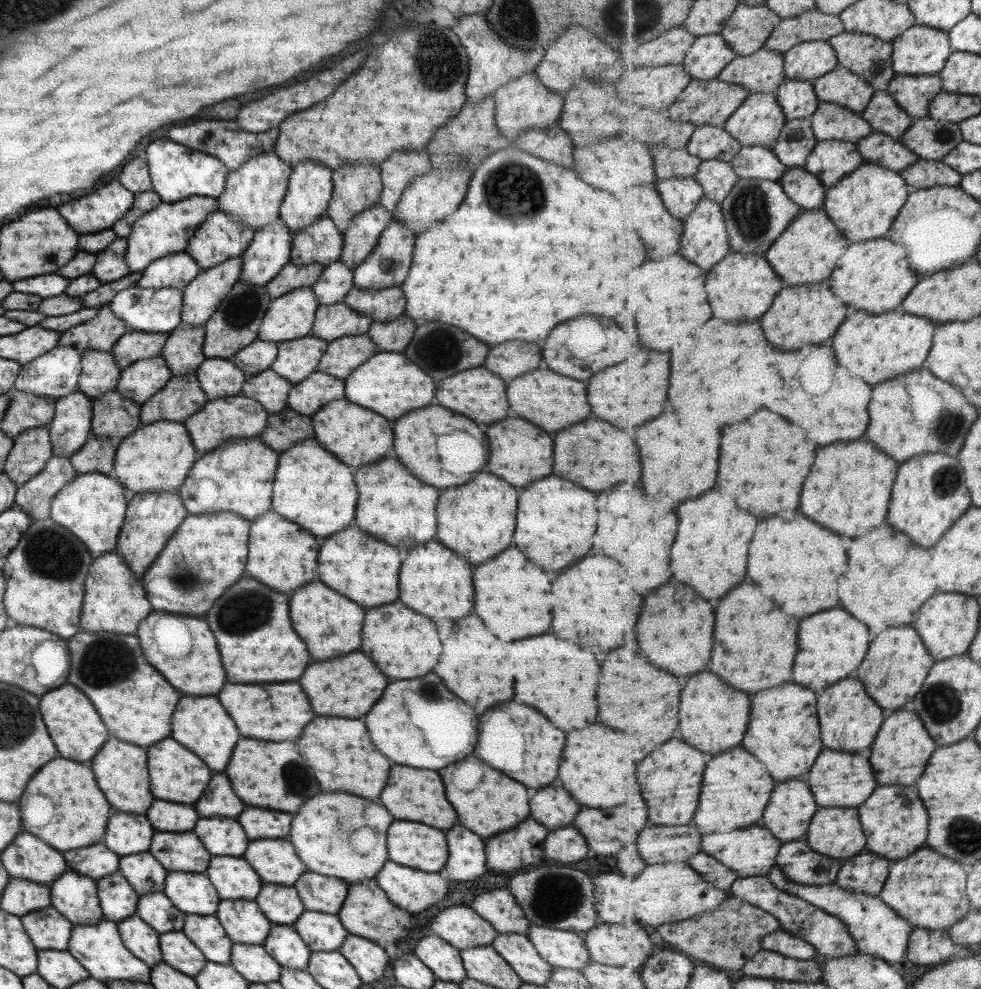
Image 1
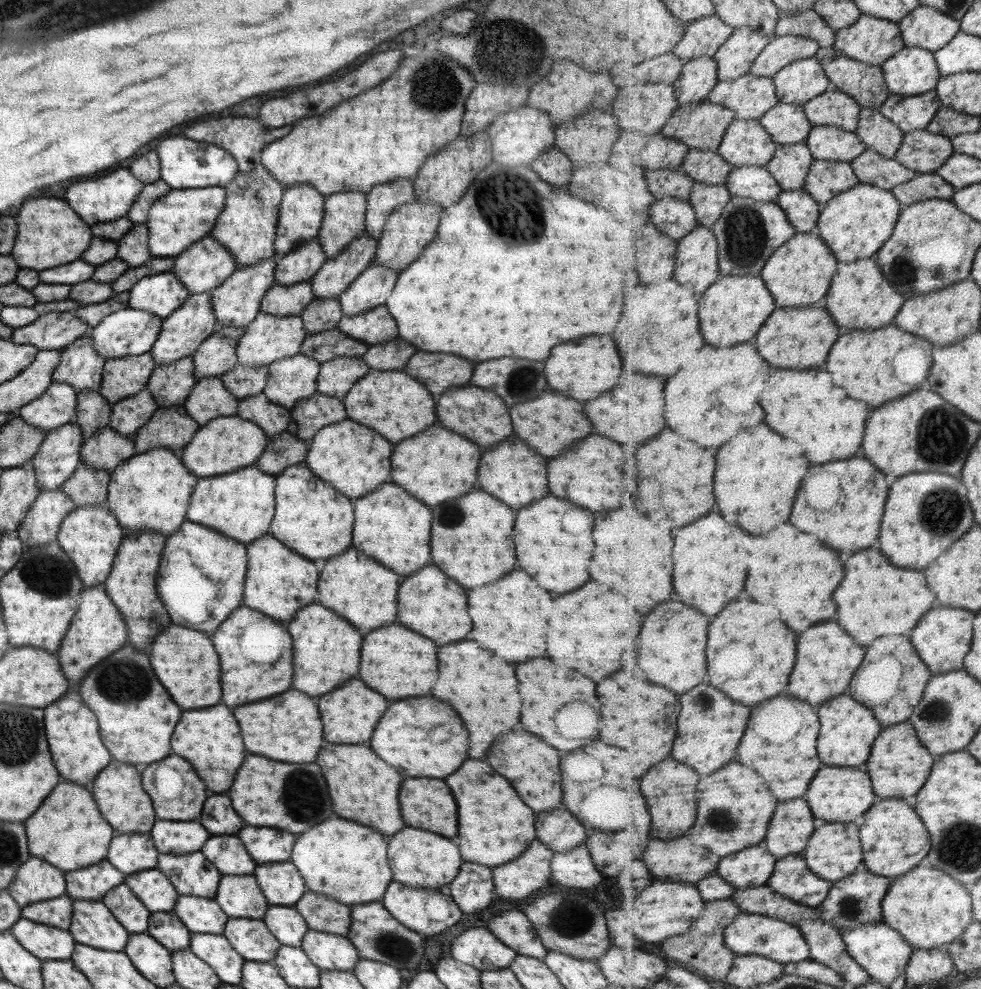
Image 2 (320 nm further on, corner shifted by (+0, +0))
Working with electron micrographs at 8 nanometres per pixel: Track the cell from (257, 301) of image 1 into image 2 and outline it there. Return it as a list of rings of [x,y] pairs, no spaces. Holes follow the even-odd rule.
[[[216,324],[209,337],[192,354],[193,377],[199,382],[205,378],[220,378],[236,364],[236,342],[244,328]]]

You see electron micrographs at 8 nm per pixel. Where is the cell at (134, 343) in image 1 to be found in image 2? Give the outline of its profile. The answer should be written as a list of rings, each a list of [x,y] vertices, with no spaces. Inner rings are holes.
[[[150,352],[104,361],[99,395],[113,406],[121,399],[139,393],[146,387],[155,366]]]

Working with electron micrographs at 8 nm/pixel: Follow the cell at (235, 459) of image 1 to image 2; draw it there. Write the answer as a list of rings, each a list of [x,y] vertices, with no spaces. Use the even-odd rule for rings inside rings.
[[[253,465],[227,474],[198,478],[187,506],[186,520],[247,545],[268,534],[274,515],[274,485],[273,476]]]

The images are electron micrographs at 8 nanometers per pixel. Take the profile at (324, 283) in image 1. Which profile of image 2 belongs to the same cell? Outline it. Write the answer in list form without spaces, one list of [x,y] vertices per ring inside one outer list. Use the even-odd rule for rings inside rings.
[[[337,298],[315,299],[301,311],[303,330],[306,336],[336,328],[342,312]]]

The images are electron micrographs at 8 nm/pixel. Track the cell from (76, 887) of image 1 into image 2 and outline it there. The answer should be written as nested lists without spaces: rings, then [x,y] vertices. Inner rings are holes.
[[[72,900],[68,929],[77,944],[109,952],[124,950],[128,936],[101,901]]]

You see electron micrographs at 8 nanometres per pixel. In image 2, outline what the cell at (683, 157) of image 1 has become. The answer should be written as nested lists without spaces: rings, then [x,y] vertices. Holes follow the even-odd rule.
[[[647,169],[645,175],[649,190],[656,199],[672,196],[679,200],[690,200],[696,183],[689,175],[677,169]]]

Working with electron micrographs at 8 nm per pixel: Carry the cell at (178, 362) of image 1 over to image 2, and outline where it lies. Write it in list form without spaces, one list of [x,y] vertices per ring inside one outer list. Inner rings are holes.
[[[186,356],[171,365],[156,365],[145,388],[159,409],[169,409],[183,406],[195,384],[192,357]]]

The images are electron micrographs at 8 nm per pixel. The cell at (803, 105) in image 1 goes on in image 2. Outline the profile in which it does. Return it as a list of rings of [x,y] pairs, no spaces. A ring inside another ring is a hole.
[[[779,102],[758,121],[779,145],[806,140],[814,129],[803,104]]]

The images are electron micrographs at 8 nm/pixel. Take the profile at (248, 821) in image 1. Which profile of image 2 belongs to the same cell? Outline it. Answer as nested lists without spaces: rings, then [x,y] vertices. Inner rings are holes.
[[[245,826],[237,832],[237,838],[243,842],[247,855],[254,864],[290,861],[293,836],[283,830],[269,830],[269,828],[255,828]]]

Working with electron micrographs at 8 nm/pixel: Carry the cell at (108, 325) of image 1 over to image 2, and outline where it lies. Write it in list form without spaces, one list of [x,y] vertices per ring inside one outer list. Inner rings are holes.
[[[89,332],[84,333],[60,352],[60,359],[52,371],[52,382],[79,390],[100,388],[104,361],[90,345]]]

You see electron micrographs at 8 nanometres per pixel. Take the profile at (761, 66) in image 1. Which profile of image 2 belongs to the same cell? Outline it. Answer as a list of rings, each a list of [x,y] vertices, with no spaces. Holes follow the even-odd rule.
[[[750,72],[737,80],[719,81],[708,100],[734,110],[739,120],[760,119],[779,103],[774,77]]]

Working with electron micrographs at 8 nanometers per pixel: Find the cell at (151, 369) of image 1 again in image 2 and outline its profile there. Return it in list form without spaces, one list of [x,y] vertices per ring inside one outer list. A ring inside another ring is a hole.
[[[143,388],[139,393],[111,406],[109,429],[115,431],[119,437],[133,440],[137,431],[148,422],[157,408],[149,390]]]

